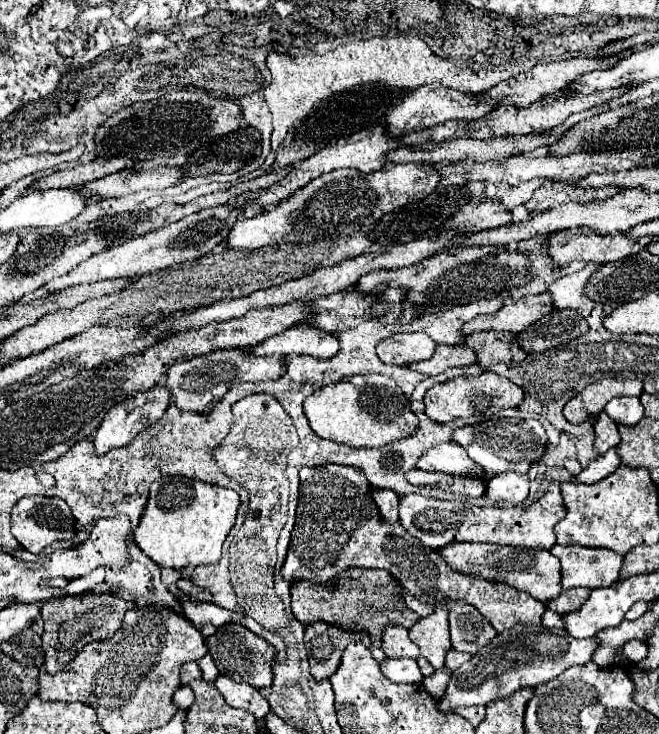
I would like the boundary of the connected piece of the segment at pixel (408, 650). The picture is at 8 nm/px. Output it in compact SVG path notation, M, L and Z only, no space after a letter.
M387 626L385 634L383 634L383 644L381 644L383 652L389 658L401 658L401 656L409 656L413 660L417 660L419 654L419 646L413 644L407 636L407 628L403 626Z

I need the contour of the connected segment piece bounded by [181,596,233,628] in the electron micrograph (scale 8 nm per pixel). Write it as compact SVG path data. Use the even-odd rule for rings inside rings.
M181 596L181 606L183 612L187 616L187 620L191 620L195 626L203 626L203 624L213 624L213 626L223 626L225 622L231 620L233 612L227 612L215 604L207 604L207 602L195 602L187 596Z

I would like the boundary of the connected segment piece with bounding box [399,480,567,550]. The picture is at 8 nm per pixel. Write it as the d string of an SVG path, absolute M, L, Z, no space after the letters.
M553 480L547 492L527 508L493 508L477 506L469 500L439 500L427 498L421 494L409 494L401 498L399 520L403 528L413 534L421 544L429 548L441 548L453 542L487 542L499 546L521 546L521 548L545 548L549 550L555 544L553 526L563 520L567 508L563 504L559 482Z

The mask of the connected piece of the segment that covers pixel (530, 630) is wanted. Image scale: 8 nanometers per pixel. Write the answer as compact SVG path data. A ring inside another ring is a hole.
M517 624L517 626L513 626L513 630L505 630L505 632L497 634L493 638L493 642L489 642L489 646L483 646L469 662L465 662L461 668L457 668L453 672L449 688L443 694L443 698L439 700L439 710L445 712L445 710L451 710L455 706L477 706L477 704L487 706L489 702L493 702L497 698L511 696L519 688L533 688L533 686L545 684L551 678L555 678L557 674L565 672L569 666L591 662L595 650L597 650L595 638L577 640L561 628L545 628L543 624L539 624L539 626L537 624Z

